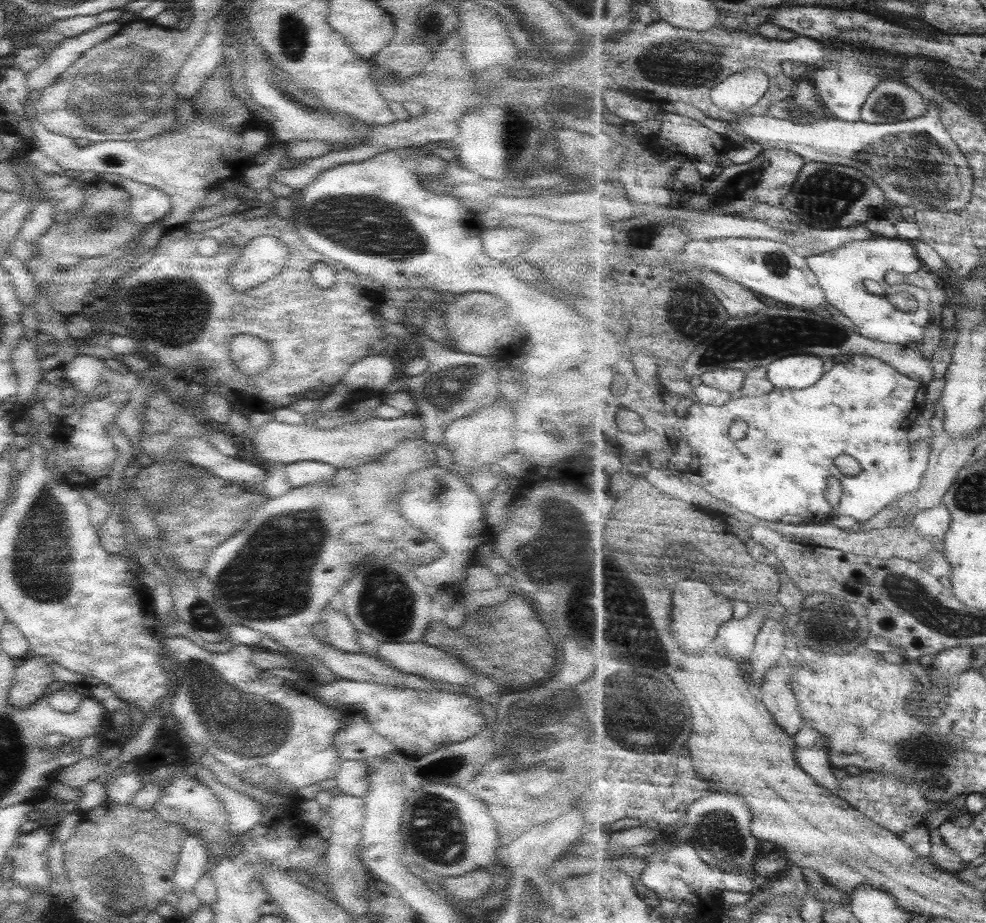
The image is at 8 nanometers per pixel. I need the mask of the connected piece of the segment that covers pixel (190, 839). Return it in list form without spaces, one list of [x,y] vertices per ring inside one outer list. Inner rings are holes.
[[[188,834],[184,841],[174,880],[174,893],[195,891],[200,878],[207,872],[211,848],[199,834]]]

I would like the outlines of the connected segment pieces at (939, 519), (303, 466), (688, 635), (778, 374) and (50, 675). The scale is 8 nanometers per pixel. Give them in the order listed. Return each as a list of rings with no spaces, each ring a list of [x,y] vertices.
[[[942,502],[934,508],[920,512],[912,522],[924,537],[938,537],[944,540],[951,530],[954,520],[952,511]]]
[[[301,461],[285,466],[287,478],[294,488],[310,484],[330,484],[338,469],[324,462]]]
[[[688,579],[676,586],[676,622],[674,628],[676,636],[684,646],[692,652],[700,652],[702,646],[708,646],[720,632],[720,628],[727,622],[734,620],[734,601],[719,591],[715,586],[701,580]]]
[[[816,355],[781,357],[769,366],[769,377],[780,389],[808,389],[826,374],[827,363],[825,358]]]
[[[40,655],[25,658],[24,663],[16,669],[15,680],[12,690],[9,692],[8,702],[16,708],[28,708],[47,694],[47,689],[54,683],[54,671],[52,671],[50,665]]]

